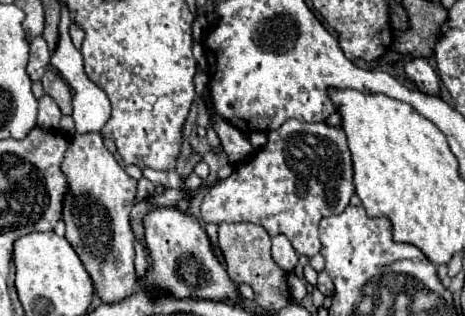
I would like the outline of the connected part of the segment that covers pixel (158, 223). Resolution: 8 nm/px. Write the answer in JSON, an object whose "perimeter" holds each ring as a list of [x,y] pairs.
{"perimeter":[[[159,208],[145,216],[145,242],[149,248],[151,266],[141,280],[143,288],[165,290],[177,298],[207,298],[207,300],[237,300],[237,286],[227,276],[221,262],[215,258],[209,238],[201,224],[191,214],[181,214],[177,208]]]}

